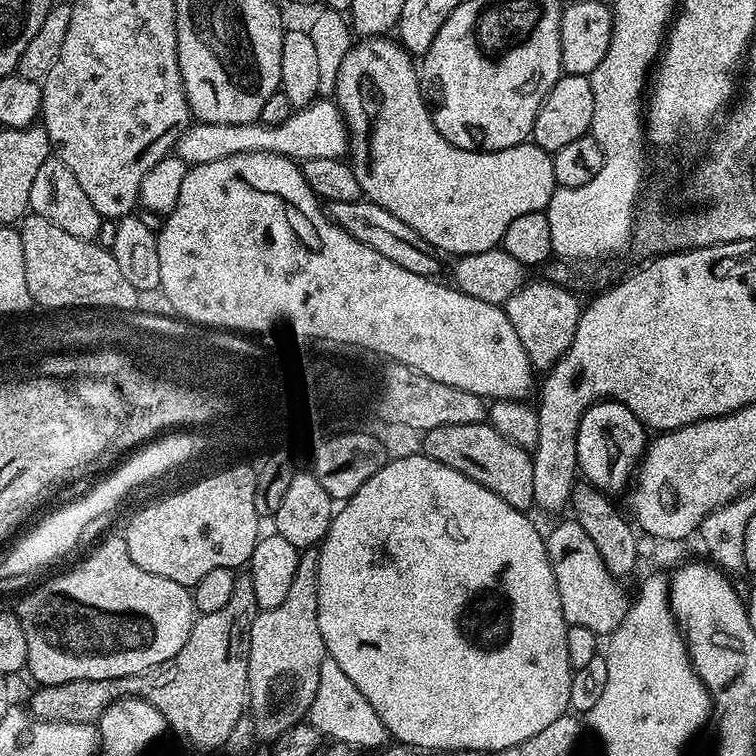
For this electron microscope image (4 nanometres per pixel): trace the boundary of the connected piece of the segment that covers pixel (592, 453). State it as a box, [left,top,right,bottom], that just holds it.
[576,399,646,494]

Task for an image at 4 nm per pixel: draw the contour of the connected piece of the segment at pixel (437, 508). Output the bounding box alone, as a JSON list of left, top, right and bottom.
[318,454,574,754]

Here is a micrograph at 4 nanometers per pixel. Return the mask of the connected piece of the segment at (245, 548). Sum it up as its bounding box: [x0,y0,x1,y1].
[122,462,262,586]

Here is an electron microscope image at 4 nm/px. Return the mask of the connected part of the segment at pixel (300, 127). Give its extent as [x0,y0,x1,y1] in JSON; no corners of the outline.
[175,98,349,165]

